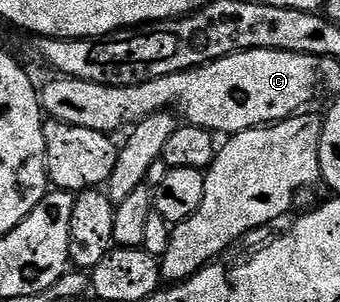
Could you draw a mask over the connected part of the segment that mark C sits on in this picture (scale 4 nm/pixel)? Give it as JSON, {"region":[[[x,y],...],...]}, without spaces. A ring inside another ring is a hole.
{"region":[[[251,49],[250,51],[242,51],[241,53],[232,53],[229,57],[223,57],[217,61],[212,61],[209,65],[201,65],[198,69],[189,69],[187,73],[175,73],[169,77],[159,77],[153,81],[142,81],[139,85],[126,85],[117,87],[115,85],[95,85],[89,81],[77,81],[74,77],[64,77],[63,79],[56,79],[60,81],[52,81],[40,93],[40,104],[43,112],[47,114],[53,121],[61,121],[62,123],[70,123],[74,127],[90,127],[99,133],[106,133],[109,135],[115,134],[115,129],[119,125],[127,126],[129,123],[141,121],[144,117],[149,117],[155,113],[163,113],[169,107],[176,107],[172,105],[180,105],[179,112],[184,112],[183,120],[190,125],[197,125],[203,129],[211,129],[213,134],[231,135],[233,133],[241,133],[247,129],[255,129],[257,127],[267,127],[275,122],[284,121],[287,117],[295,117],[297,113],[301,112],[312,101],[312,96],[319,91],[319,81],[324,77],[324,69],[321,58],[312,57],[311,55],[302,55],[301,53],[287,53],[286,51],[278,51],[277,49]]]}

